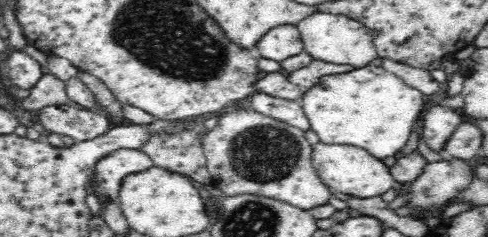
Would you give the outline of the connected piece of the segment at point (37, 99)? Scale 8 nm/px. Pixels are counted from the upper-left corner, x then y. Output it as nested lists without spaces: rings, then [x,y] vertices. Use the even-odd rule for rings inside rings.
[[[44,74],[26,98],[22,98],[22,105],[28,111],[41,110],[46,106],[62,106],[70,101],[66,93],[65,83],[55,75]]]

